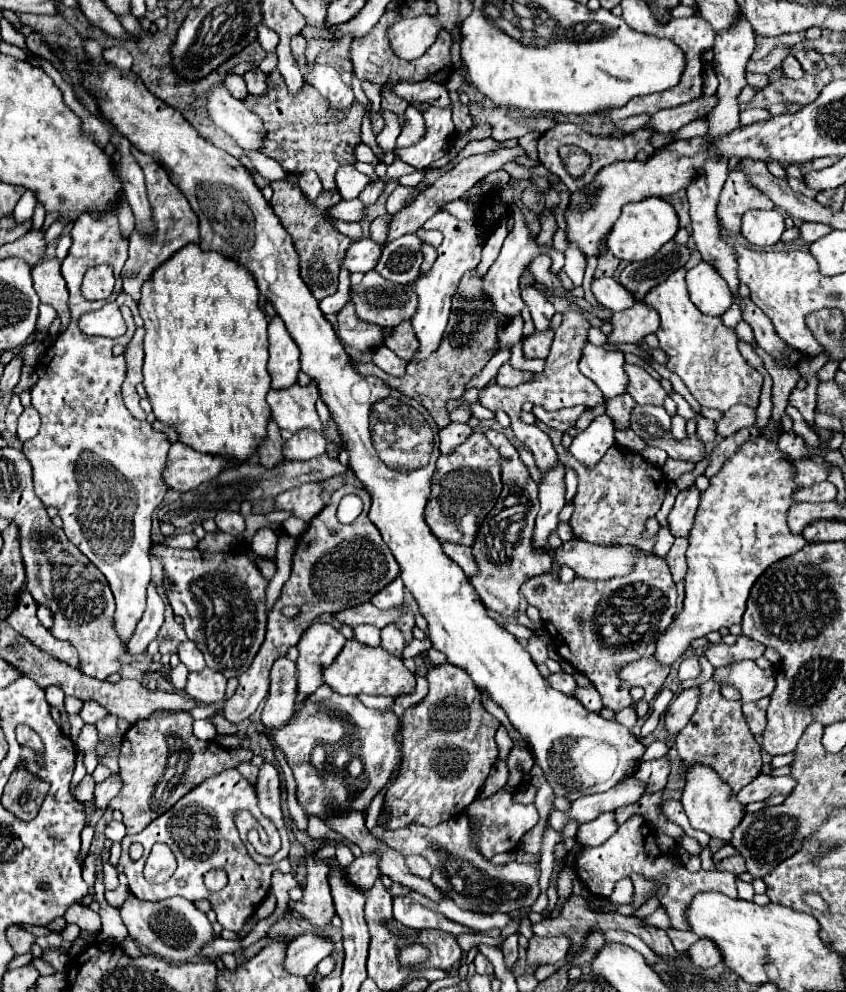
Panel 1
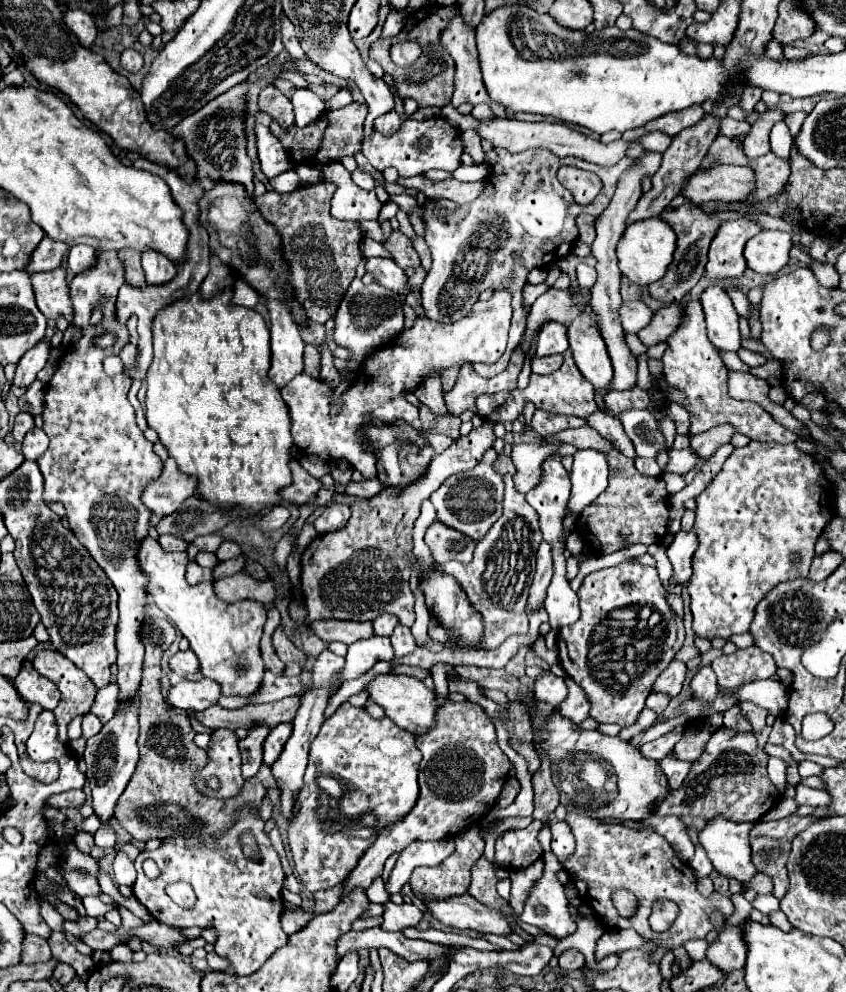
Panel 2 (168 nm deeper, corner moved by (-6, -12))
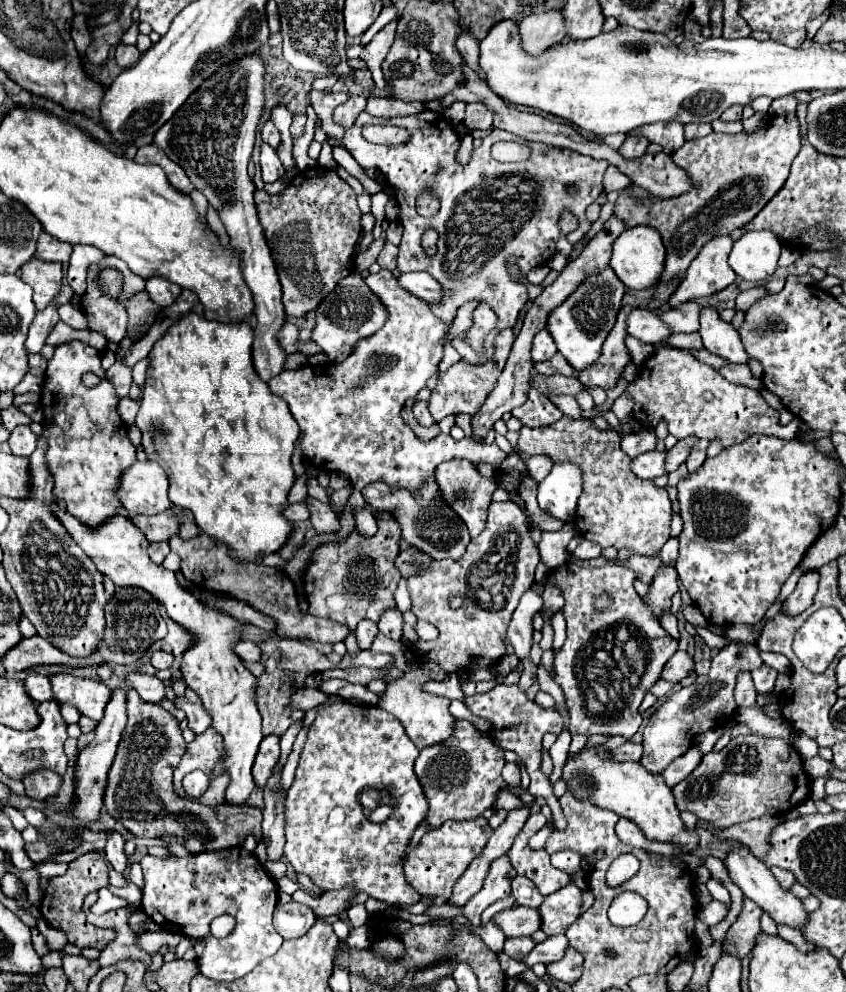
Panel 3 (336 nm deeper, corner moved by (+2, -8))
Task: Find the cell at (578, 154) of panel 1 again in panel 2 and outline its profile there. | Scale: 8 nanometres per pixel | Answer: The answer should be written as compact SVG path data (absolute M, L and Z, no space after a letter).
M562 166L560 168L560 184L564 188L568 188L574 196L574 200L582 206L586 206L588 202L592 202L596 198L596 194L600 192L600 178L592 172L582 172L576 170L572 166Z

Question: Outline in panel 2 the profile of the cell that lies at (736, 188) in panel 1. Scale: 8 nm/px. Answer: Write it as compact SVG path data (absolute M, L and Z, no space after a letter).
M742 216L738 220L722 222L722 226L708 250L706 278L724 280L724 278L742 276L746 270L746 262L742 256L744 244L752 236L756 236L760 230L762 228L746 216Z

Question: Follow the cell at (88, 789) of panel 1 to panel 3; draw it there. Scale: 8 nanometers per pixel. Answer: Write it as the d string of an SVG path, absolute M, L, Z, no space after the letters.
M38 770L36 774L30 774L22 780L26 786L26 794L34 800L48 800L54 798L62 786L62 778L58 774Z

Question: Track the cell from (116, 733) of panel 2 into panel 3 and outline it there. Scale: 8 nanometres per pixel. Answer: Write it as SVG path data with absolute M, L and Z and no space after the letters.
M106 830L106 846L104 846L104 856L110 862L110 866L116 872L124 872L128 866L128 858L124 854L124 838L116 830Z

